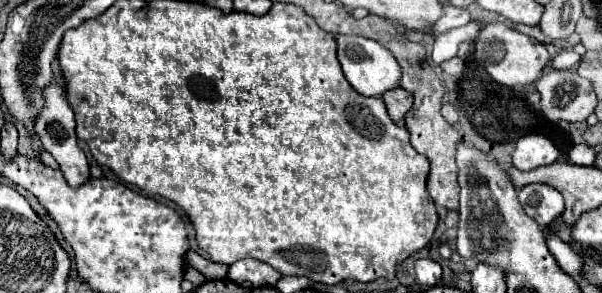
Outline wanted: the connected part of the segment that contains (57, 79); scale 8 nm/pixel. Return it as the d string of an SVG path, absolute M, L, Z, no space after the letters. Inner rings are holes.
M55 75L51 85L45 89L43 95L45 95L45 107L43 107L43 111L39 113L39 117L35 121L35 131L39 135L39 141L41 141L43 149L49 151L55 157L55 161L59 163L59 167L61 167L61 171L65 175L65 181L69 183L69 187L79 189L83 185L83 181L89 181L91 171L89 171L89 163L85 159L85 153L77 145L75 119L73 119L73 111L71 111L71 107L67 103L67 97L65 97L63 77ZM83 167L85 167L85 177L83 177Z

